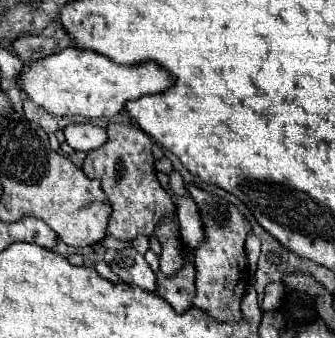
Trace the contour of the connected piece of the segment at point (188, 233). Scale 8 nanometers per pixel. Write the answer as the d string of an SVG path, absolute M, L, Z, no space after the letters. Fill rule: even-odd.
M179 198L177 216L179 216L181 238L183 238L185 246L191 250L197 250L205 240L205 226L203 226L201 214L197 210L197 204L191 198Z

